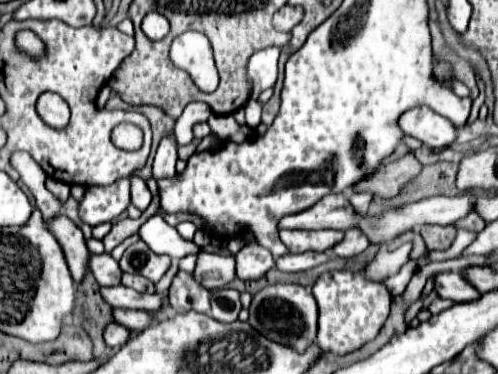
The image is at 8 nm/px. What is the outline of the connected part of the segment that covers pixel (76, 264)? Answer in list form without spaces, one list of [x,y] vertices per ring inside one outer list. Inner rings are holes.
[[[59,216],[51,222],[47,222],[47,226],[53,232],[53,236],[59,240],[59,244],[65,252],[65,260],[67,260],[67,266],[71,270],[75,284],[83,282],[85,274],[89,272],[87,260],[91,258],[91,252],[87,250],[83,232],[67,216]]]

